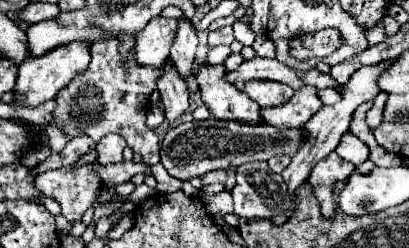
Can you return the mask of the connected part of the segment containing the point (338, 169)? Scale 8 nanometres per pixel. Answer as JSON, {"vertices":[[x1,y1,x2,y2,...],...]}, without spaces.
{"vertices":[[336,152,328,154,322,162,318,162,312,168,308,182,314,186,314,194,320,200,324,216,332,216,332,212,334,212,332,184,338,180,346,180,352,172,354,172,354,166,346,160,342,160]]}

